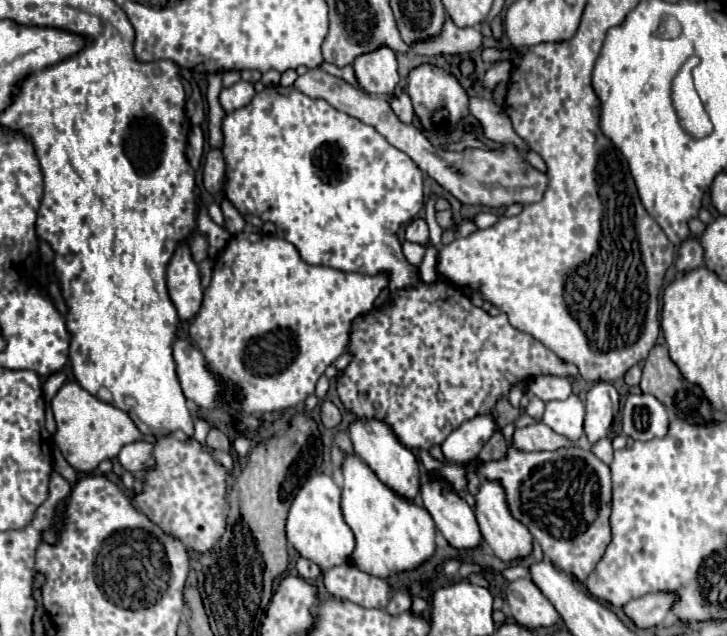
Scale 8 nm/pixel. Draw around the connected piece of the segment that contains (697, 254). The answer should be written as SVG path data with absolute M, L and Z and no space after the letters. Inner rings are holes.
M696 238L686 240L678 248L678 258L676 258L676 272L678 272L678 276L700 268L702 266L702 258L704 258L704 250L702 250L700 242Z

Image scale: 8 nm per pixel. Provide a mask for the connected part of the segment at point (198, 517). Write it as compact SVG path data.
M182 432L156 440L154 458L156 468L148 472L140 494L134 498L134 506L164 532L180 538L188 550L208 552L220 540L226 526L226 470L196 440L186 442Z

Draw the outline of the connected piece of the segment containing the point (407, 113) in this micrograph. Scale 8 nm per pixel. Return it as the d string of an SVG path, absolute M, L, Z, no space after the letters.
M402 92L402 94L394 94L388 102L390 102L390 106L392 106L394 114L398 116L398 120L402 120L404 124L410 124L410 122L413 121L415 113L412 101L408 98L408 94L406 94L406 92Z

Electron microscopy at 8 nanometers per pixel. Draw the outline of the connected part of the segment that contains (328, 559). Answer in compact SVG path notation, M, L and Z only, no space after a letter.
M316 474L300 488L290 506L286 522L286 538L300 556L318 564L322 572L348 562L354 550L354 534L350 526L344 522L340 508L340 488L330 476Z

